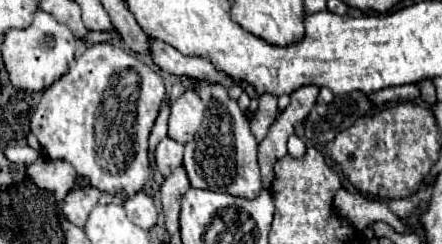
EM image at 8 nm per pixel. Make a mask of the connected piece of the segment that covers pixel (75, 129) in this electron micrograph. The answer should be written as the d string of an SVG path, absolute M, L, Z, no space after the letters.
M110 43L92 45L70 65L68 73L44 91L30 129L48 159L72 163L92 187L126 199L150 177L148 135L164 95L162 77L136 55Z

